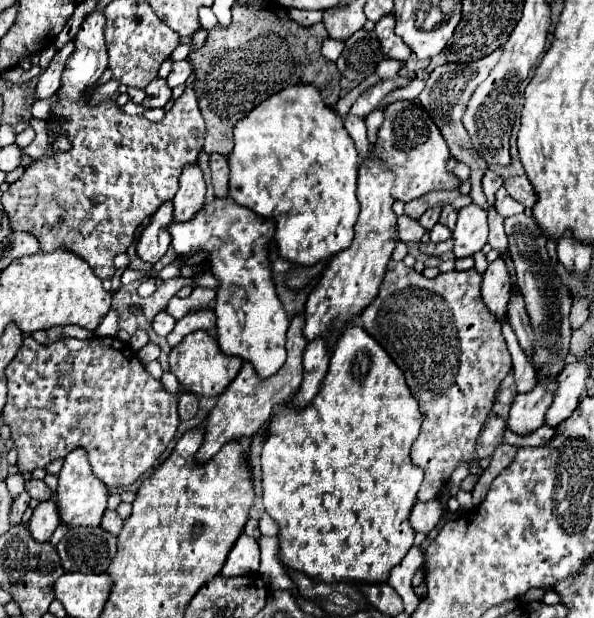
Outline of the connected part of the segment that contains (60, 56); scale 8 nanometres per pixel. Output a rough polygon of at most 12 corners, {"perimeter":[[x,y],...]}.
{"perimeter":[[68,42],[40,74],[34,98],[46,100],[60,88],[64,64],[74,52]]}

